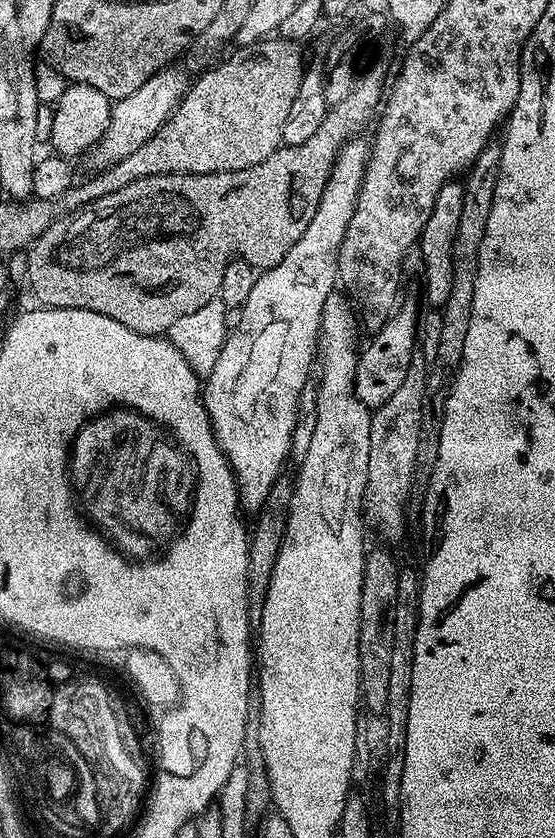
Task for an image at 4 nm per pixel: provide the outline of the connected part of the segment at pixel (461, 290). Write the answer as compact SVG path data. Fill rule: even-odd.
M490 142L478 154L478 158L467 169L463 177L462 215L458 222L458 238L454 238L454 283L450 289L450 298L446 298L444 307L439 309L442 316L442 331L439 347L434 361L426 364L426 394L422 398L422 422L418 438L416 455L416 473L412 475L412 493L408 495L408 507L416 516L424 518L424 495L428 493L428 483L434 466L438 462L438 442L440 427L446 410L448 395L452 393L452 384L462 362L462 350L466 346L466 334L470 331L470 314L474 310L474 282L478 278L478 254L482 250L482 238L486 238L486 222L490 210L494 207L494 186L498 186L498 174L502 167L502 148L499 143Z

